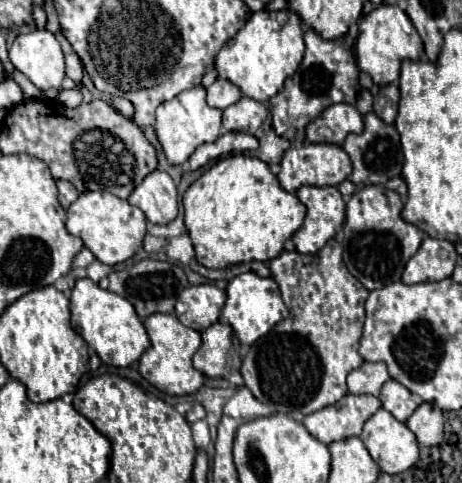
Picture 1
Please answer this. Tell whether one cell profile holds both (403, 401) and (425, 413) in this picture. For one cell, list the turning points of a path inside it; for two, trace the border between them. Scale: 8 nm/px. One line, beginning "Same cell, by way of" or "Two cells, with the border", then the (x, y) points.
Two cells, with the border (406, 422), (407, 419), (409, 419), (409, 417), (411, 417), (411, 415), (415, 412), (415, 409), (417, 409), (417, 407), (420, 405), (420, 401)

